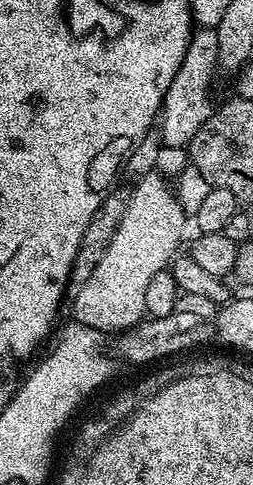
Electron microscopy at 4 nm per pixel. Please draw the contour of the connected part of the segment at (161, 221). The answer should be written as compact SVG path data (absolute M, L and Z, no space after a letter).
M148 173L135 184L134 197L125 204L122 223L110 241L105 256L89 282L73 294L71 318L77 324L106 333L108 329L127 330L145 318L146 286L173 260L186 220L175 192L159 173Z

